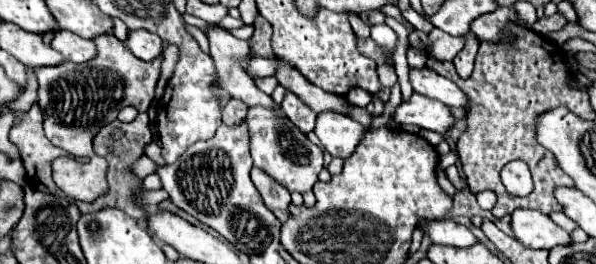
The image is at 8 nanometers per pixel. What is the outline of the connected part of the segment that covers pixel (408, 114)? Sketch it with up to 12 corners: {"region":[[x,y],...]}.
{"region":[[412,93],[392,119],[446,133],[454,123],[450,109],[436,99]]}

